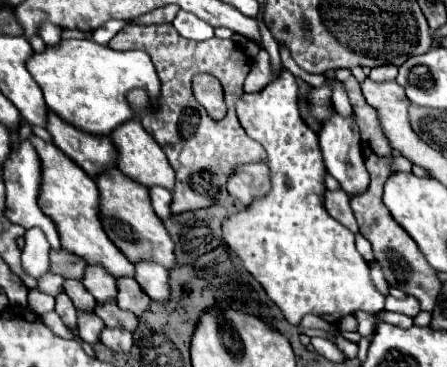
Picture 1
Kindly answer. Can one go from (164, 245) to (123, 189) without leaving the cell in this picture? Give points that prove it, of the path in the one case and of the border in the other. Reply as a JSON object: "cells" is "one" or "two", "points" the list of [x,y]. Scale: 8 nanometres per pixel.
{"cells":"one","points":[[165,245]]}

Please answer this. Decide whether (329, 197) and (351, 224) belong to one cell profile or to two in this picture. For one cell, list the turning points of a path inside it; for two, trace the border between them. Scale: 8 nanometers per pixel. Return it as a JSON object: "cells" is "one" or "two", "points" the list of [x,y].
{"cells":"one","points":[[343,206]]}

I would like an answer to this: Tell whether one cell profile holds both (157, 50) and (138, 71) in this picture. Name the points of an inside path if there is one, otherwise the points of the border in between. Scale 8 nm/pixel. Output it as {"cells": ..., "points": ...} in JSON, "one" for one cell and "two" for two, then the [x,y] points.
{"cells":"two","points":[[120,51],[143,50],[146,52],[154,63],[154,68],[161,82],[161,88]]}

